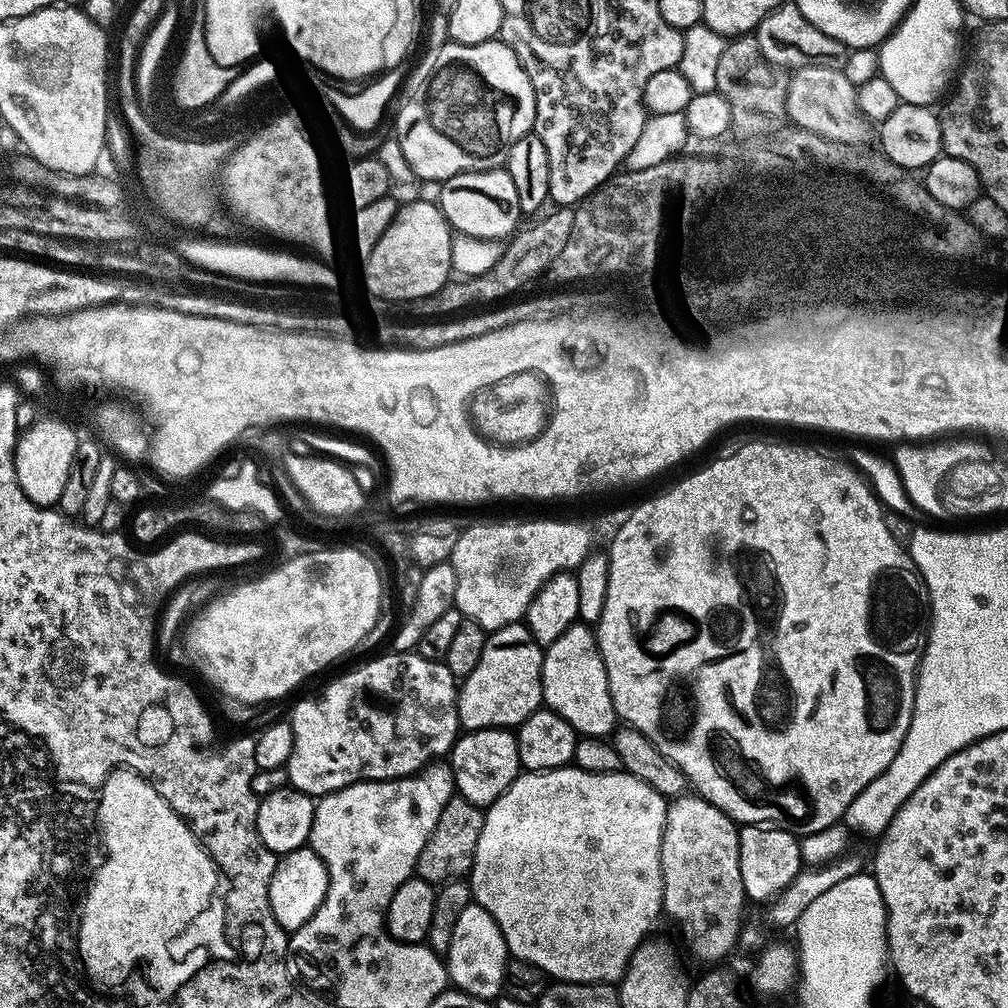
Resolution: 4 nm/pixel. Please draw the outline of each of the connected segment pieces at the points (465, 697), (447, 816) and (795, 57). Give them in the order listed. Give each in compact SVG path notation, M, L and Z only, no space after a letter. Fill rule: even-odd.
M517 622L502 626L497 632L487 633L488 641L482 646L482 658L478 658L478 666L470 670L468 676L463 677L456 697L456 713L460 719L461 729L473 732L483 728L515 729L530 714L541 711L544 704L542 690L542 662L544 648L532 637L532 631L527 623Z
M453 795L452 800L446 802L442 818L438 818L438 826L434 826L426 846L422 846L422 854L418 854L415 875L433 886L449 884L451 880L464 880L471 873L478 834L482 834L483 825L482 809L464 796Z
M782 2L773 12L766 14L755 30L755 38L762 54L771 64L781 70L795 70L822 66L823 68L843 69L849 49L838 38L830 38L830 34L822 34L802 10L798 10L795 2Z

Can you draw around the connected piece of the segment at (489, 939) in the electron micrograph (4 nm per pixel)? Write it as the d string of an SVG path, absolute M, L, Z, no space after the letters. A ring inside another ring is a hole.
M471 903L458 914L458 923L454 926L454 938L450 938L450 946L446 953L448 979L459 991L470 994L474 998L482 998L489 1002L500 991L505 991L508 975L510 953L506 946L506 938L502 938L502 930L498 922L481 904Z

